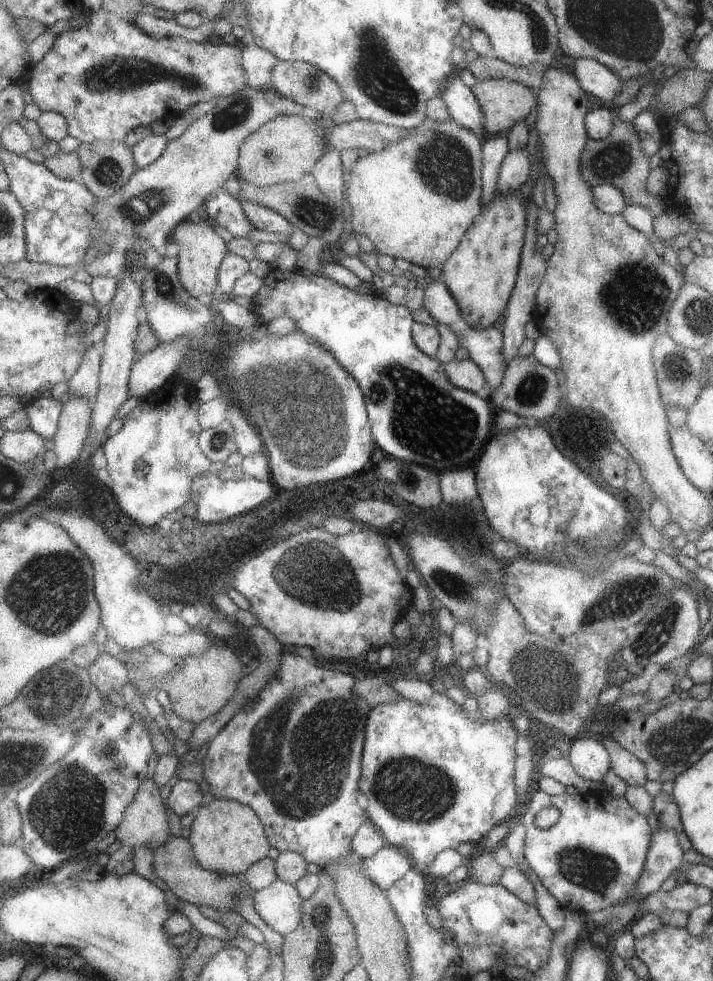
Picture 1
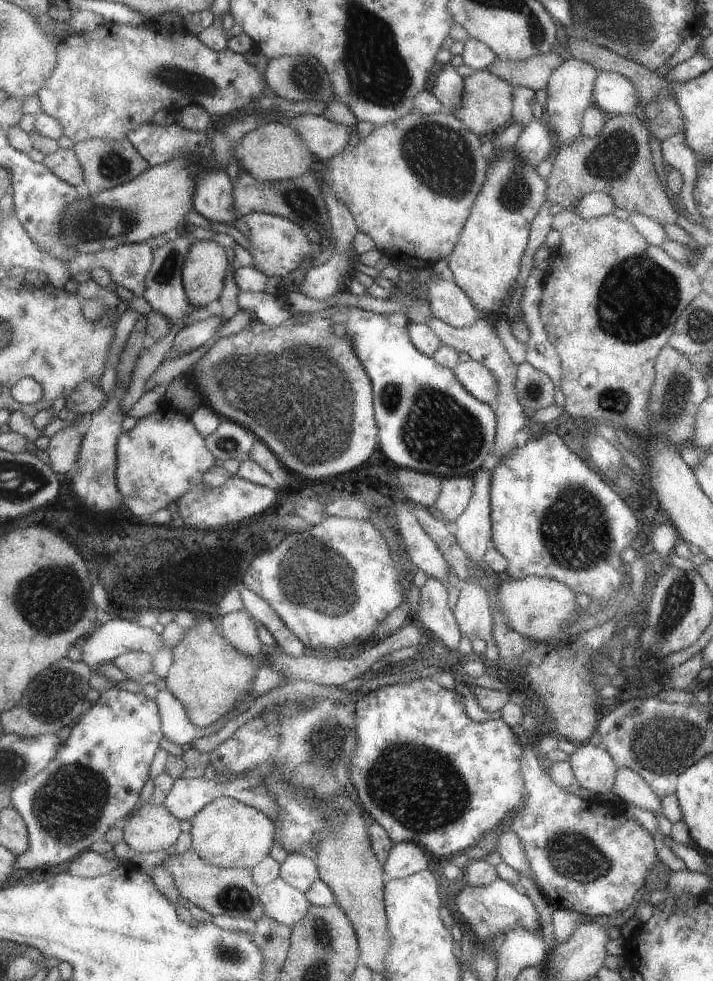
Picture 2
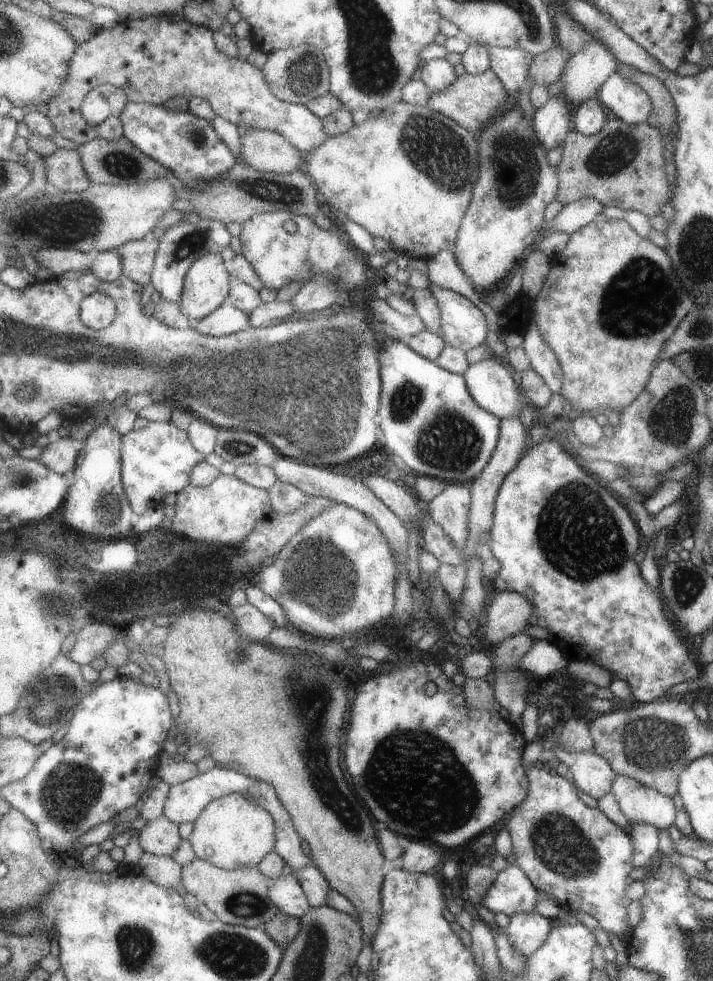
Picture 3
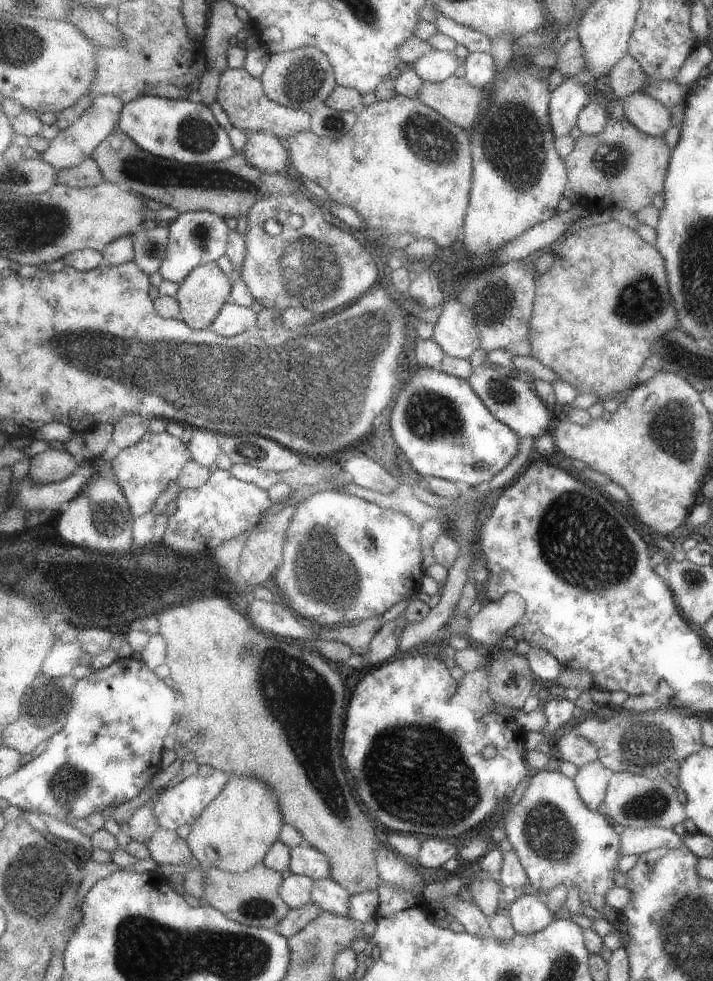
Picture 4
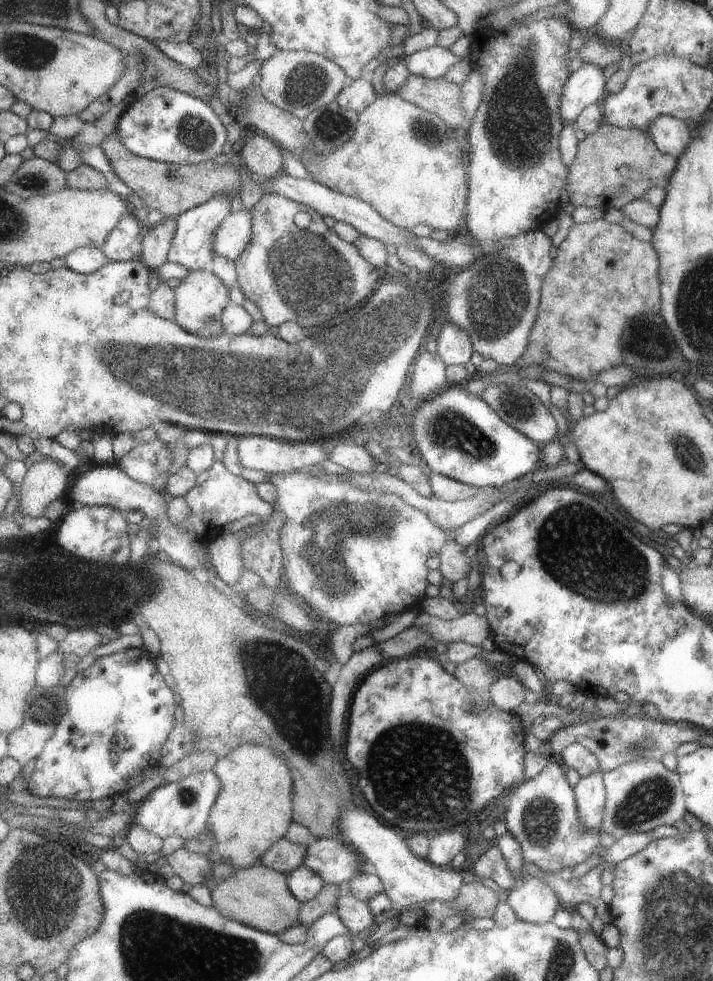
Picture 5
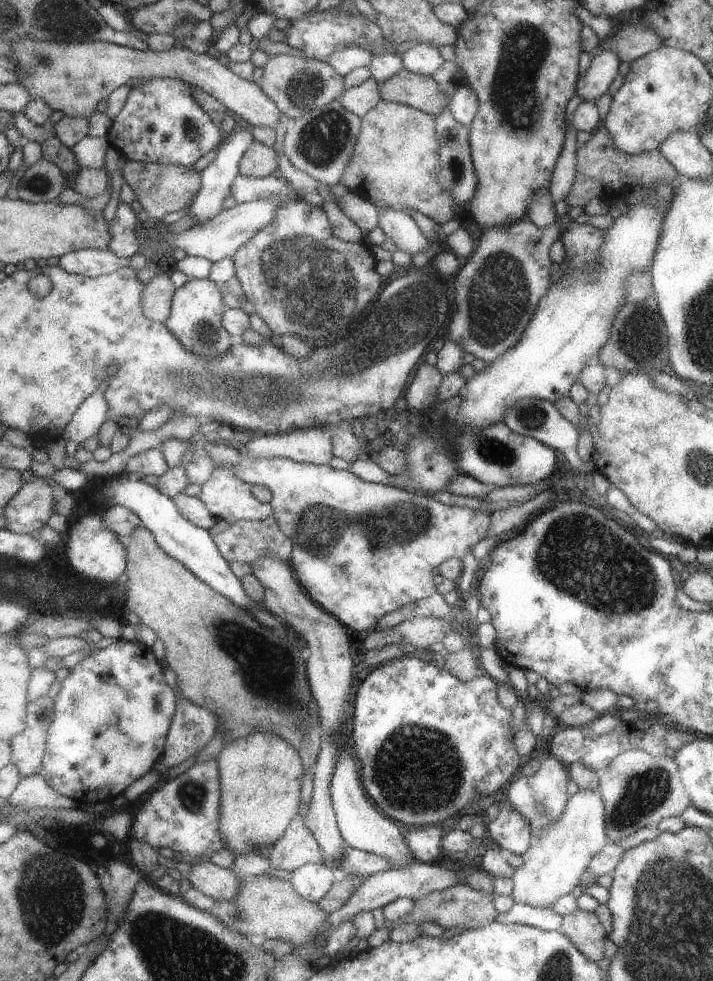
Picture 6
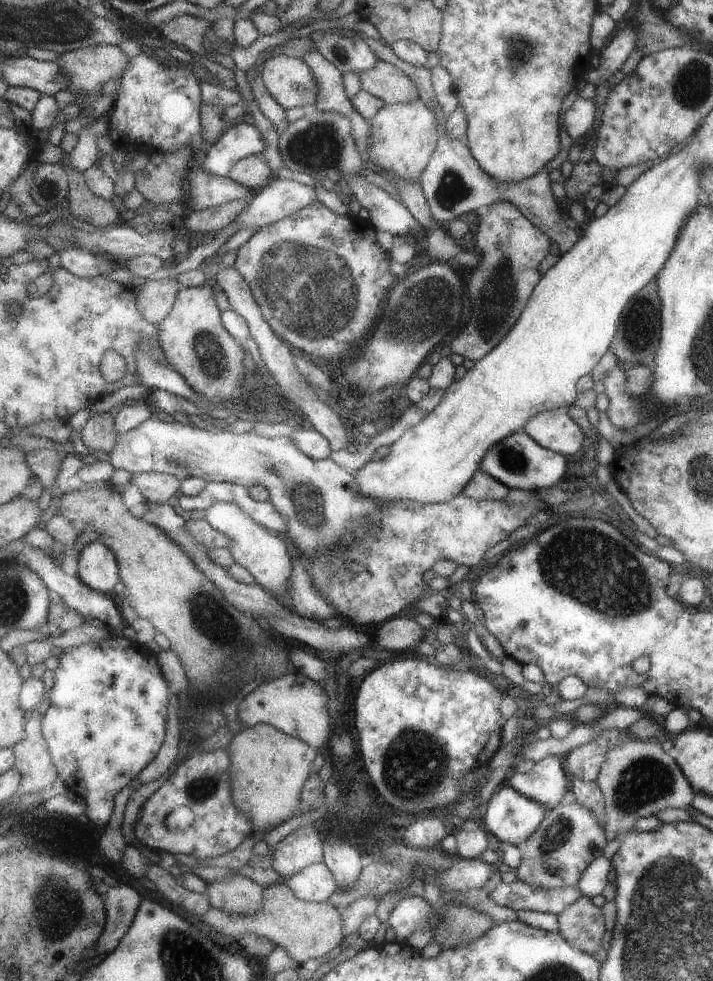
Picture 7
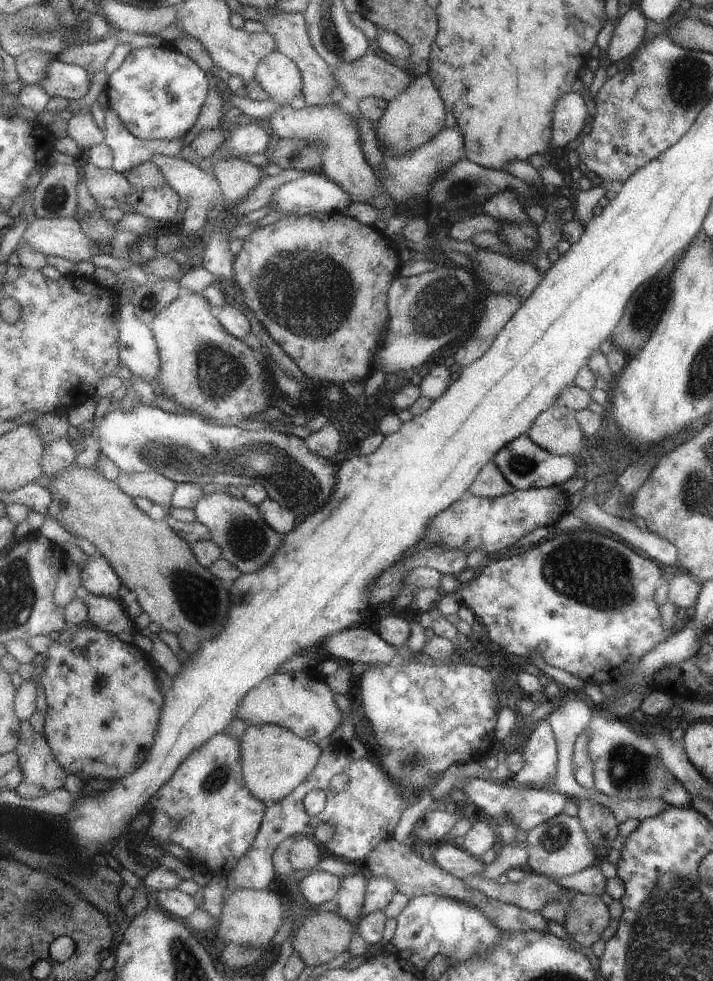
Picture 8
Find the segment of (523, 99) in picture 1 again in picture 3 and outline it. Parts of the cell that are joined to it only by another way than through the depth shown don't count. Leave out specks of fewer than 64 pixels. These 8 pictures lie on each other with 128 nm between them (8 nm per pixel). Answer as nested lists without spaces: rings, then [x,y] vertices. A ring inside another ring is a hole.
[[[491,69],[484,70],[479,74],[466,72],[459,75],[458,79],[444,91],[432,93],[428,106],[449,118],[455,119],[455,122],[458,122],[467,130],[479,132],[483,122],[493,118],[493,114],[503,104],[503,100],[509,100],[505,98],[506,90],[503,90],[503,87],[501,86],[501,80],[495,78]]]

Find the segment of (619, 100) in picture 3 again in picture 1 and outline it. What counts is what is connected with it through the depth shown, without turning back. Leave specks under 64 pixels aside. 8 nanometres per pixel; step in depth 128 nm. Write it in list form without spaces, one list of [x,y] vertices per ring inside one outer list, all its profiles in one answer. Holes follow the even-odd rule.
[[[577,58],[573,60],[572,74],[593,104],[615,109],[613,101],[624,83],[613,74],[613,70],[608,70],[591,58]]]

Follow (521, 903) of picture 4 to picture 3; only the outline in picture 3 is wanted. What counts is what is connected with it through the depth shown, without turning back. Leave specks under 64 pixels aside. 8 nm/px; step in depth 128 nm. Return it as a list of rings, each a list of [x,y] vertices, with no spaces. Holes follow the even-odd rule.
[[[537,912],[512,914],[501,932],[507,937],[511,948],[525,958],[545,942],[551,928],[550,921]]]

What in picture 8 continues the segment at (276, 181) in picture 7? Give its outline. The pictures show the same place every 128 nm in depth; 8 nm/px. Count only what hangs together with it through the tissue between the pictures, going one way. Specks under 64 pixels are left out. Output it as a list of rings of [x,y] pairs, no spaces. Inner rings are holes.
[[[303,170],[299,176],[275,192],[273,206],[282,212],[299,216],[313,213],[340,213],[353,202],[351,192],[347,192],[339,182],[329,178],[321,170]]]

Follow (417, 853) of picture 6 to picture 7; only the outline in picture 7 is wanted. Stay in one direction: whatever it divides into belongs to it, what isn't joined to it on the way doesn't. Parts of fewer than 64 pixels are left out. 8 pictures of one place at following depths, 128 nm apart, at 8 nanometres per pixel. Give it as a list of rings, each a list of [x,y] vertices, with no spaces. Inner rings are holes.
[[[426,814],[419,819],[419,822],[409,826],[405,832],[404,841],[407,845],[418,848],[438,848],[447,836],[447,828],[443,820],[432,814]]]

